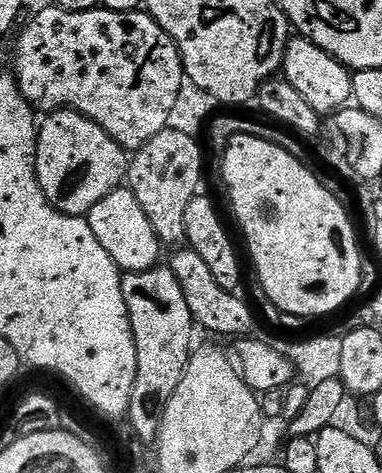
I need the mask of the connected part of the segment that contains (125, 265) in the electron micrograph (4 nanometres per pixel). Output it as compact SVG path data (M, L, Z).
M118 187L103 195L103 199L99 199L95 207L91 207L87 220L91 231L95 231L95 239L99 239L103 251L111 255L118 269L125 273L138 273L158 268L160 261L157 260L163 252L161 240L155 235L155 227L151 227L143 207L139 207L139 199L135 199L130 189Z

